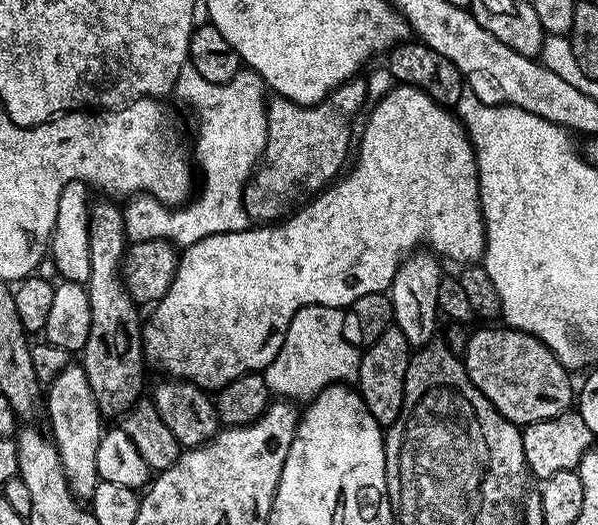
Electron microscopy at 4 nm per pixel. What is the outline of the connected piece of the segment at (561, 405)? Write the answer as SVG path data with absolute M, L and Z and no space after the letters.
M500 328L501 330L473 330L467 340L467 350L463 355L465 371L475 388L487 396L487 400L508 422L528 424L554 418L566 413L575 402L575 386L569 383L570 371L535 336L521 330Z

